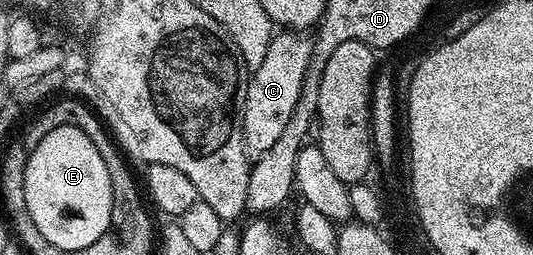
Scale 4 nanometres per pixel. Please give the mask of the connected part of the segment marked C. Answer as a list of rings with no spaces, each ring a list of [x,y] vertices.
[[[301,32],[274,33],[267,56],[263,56],[263,64],[249,75],[243,112],[243,140],[250,159],[256,160],[260,154],[267,152],[267,148],[271,148],[271,144],[275,144],[275,140],[279,140],[283,128],[287,128],[287,120],[291,120],[294,110],[302,105],[305,73],[309,70],[309,61],[315,58],[314,43],[310,39],[308,42],[305,37]]]

